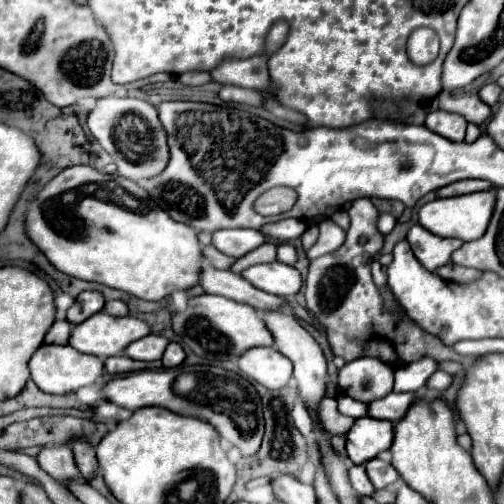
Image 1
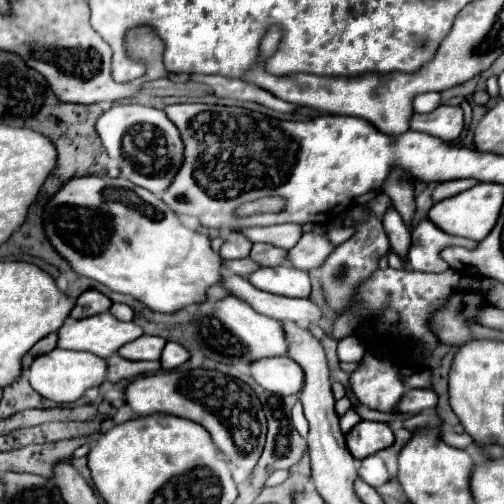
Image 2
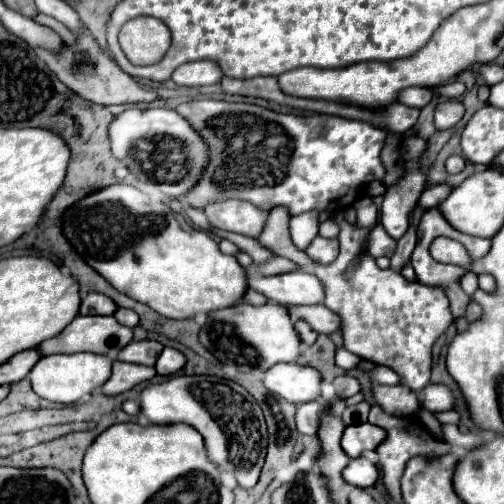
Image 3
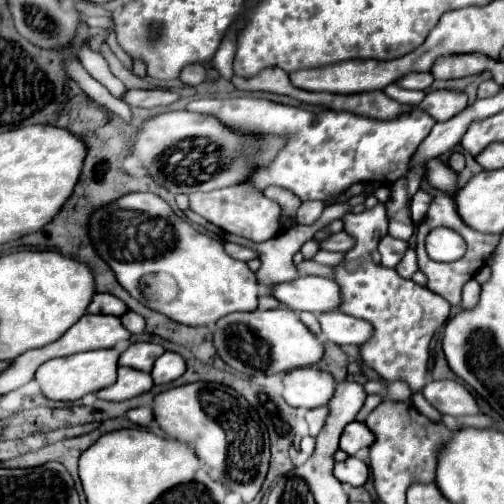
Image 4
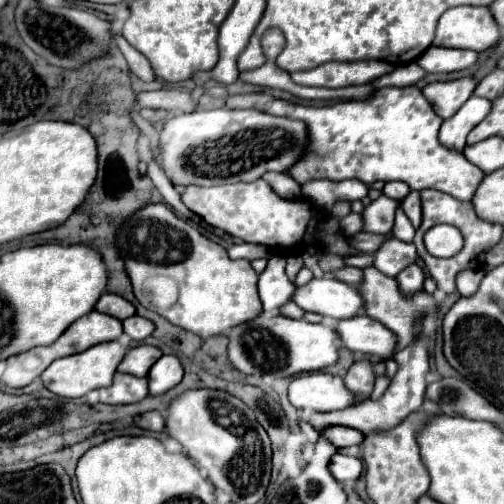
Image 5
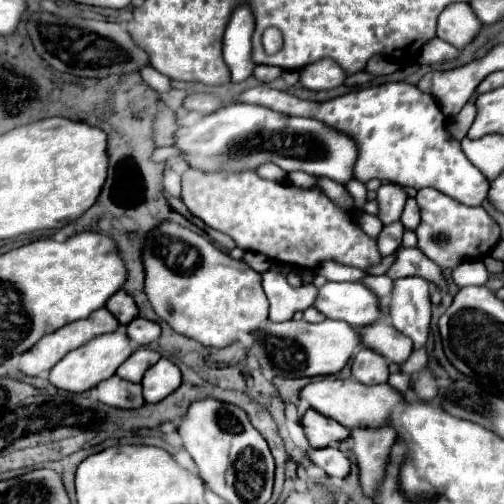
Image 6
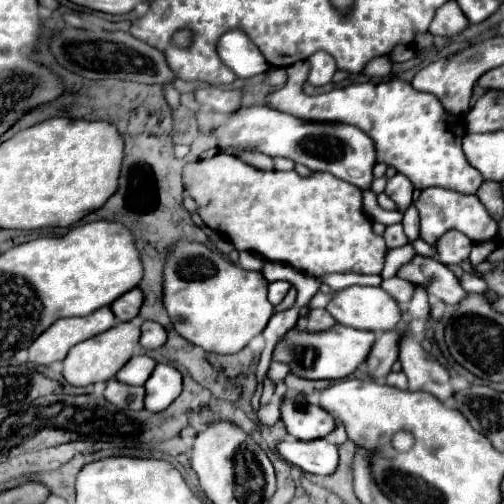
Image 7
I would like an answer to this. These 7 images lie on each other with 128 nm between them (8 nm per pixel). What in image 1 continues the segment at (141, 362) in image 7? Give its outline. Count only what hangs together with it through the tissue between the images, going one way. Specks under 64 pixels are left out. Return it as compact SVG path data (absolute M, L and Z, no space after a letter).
M148 334L136 342L132 342L124 354L132 360L160 360L166 346L168 346L168 338L158 336L158 334Z

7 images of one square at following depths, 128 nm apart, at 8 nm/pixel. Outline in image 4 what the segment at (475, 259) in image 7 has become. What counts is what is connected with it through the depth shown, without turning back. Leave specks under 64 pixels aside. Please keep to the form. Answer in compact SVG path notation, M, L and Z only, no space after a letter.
M472 278L464 284L464 290L462 290L462 306L464 308L474 308L474 304L478 302L478 296L480 296L480 284Z

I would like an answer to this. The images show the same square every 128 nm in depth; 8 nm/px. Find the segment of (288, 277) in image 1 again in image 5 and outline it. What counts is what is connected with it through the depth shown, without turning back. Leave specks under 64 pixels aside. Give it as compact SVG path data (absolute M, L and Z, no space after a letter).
M332 276L312 278L306 286L300 286L294 294L294 302L306 310L334 320L346 320L364 312L364 300L360 292Z

